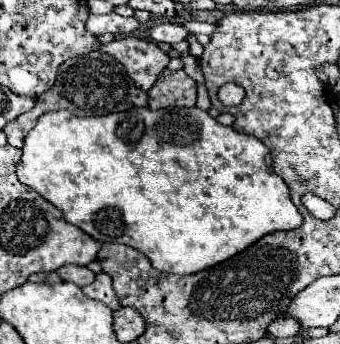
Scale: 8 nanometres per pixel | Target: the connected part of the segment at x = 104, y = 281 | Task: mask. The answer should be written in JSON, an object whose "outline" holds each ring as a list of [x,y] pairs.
{"outline":[[[97,274],[95,280],[93,280],[89,286],[81,288],[81,290],[83,290],[85,296],[89,296],[89,298],[93,298],[93,300],[97,300],[97,302],[103,302],[103,304],[109,306],[111,310],[121,308],[119,298],[115,296],[115,292],[113,292],[113,288],[111,288],[111,278],[109,278],[107,274]]]}

